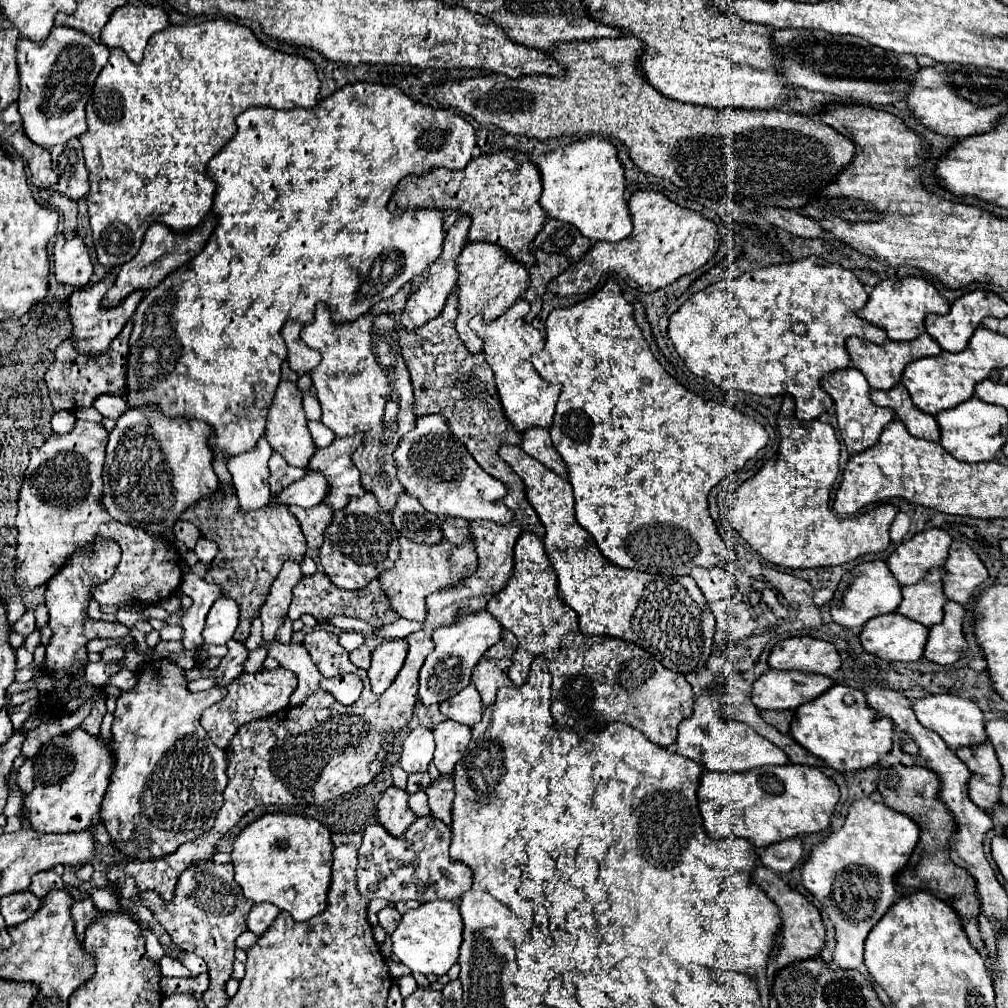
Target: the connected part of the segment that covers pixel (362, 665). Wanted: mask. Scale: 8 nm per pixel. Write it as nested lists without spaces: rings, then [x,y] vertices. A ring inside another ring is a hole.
[[[363,645],[363,647],[355,649],[355,651],[351,651],[351,653],[349,653],[349,657],[351,657],[351,663],[353,663],[355,667],[359,667],[359,669],[369,669],[371,651],[369,651],[369,647],[367,647],[367,645]]]

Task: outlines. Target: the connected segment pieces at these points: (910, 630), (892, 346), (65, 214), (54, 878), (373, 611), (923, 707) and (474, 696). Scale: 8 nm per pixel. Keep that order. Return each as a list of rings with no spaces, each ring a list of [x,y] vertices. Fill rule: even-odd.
[[[887,613],[871,619],[859,639],[867,653],[885,661],[917,661],[923,657],[927,643],[927,627],[903,617]]]
[[[923,333],[921,337],[913,339],[913,341],[905,341],[905,343],[893,343],[893,341],[885,341],[881,345],[875,345],[875,343],[869,343],[865,339],[859,339],[859,337],[849,337],[849,341],[845,343],[847,347],[847,353],[849,353],[849,359],[853,363],[853,367],[857,367],[871,389],[893,389],[899,381],[901,381],[901,373],[903,369],[915,361],[915,359],[921,359],[921,357],[929,357],[929,355],[939,355],[941,353],[941,347],[937,345],[935,339],[931,339],[927,333]]]
[[[49,191],[47,193],[47,201],[57,207],[61,211],[61,217],[63,217],[63,237],[65,239],[73,239],[75,237],[75,229],[77,229],[77,205],[63,197],[63,195],[57,195],[55,191]]]
[[[41,871],[41,873],[35,873],[29,891],[33,891],[39,899],[43,899],[43,897],[45,897],[49,891],[53,891],[53,889],[65,889],[63,879],[61,879],[55,871]]]
[[[315,573],[311,577],[303,577],[297,587],[293,589],[293,601],[289,605],[289,619],[299,619],[303,613],[313,615],[315,619],[331,619],[335,615],[345,615],[345,617],[357,617],[373,627],[381,627],[381,625],[389,625],[395,619],[399,619],[397,613],[393,613],[389,609],[389,599],[385,597],[379,579],[371,581],[365,589],[359,591],[343,591],[337,585],[333,585],[329,581],[329,577],[325,577],[323,573]]]
[[[927,695],[923,699],[913,699],[911,709],[917,717],[917,721],[927,727],[929,731],[935,731],[949,749],[959,749],[959,747],[971,747],[987,741],[985,733],[985,721],[981,709],[969,699],[957,697],[957,695]]]
[[[473,685],[465,687],[461,693],[457,693],[455,697],[443,701],[439,705],[439,711],[463,725],[475,725],[481,721],[481,713],[483,713],[483,705],[481,705],[481,697],[477,693],[477,689]]]

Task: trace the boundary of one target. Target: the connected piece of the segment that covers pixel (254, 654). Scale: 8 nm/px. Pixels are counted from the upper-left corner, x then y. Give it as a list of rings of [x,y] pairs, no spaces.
[[[265,647],[257,649],[257,651],[251,651],[249,657],[247,657],[247,661],[243,663],[243,673],[257,673],[261,669],[265,657],[267,657],[267,649]]]

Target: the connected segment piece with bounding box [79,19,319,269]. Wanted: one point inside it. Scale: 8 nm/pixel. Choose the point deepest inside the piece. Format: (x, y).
(153, 127)

